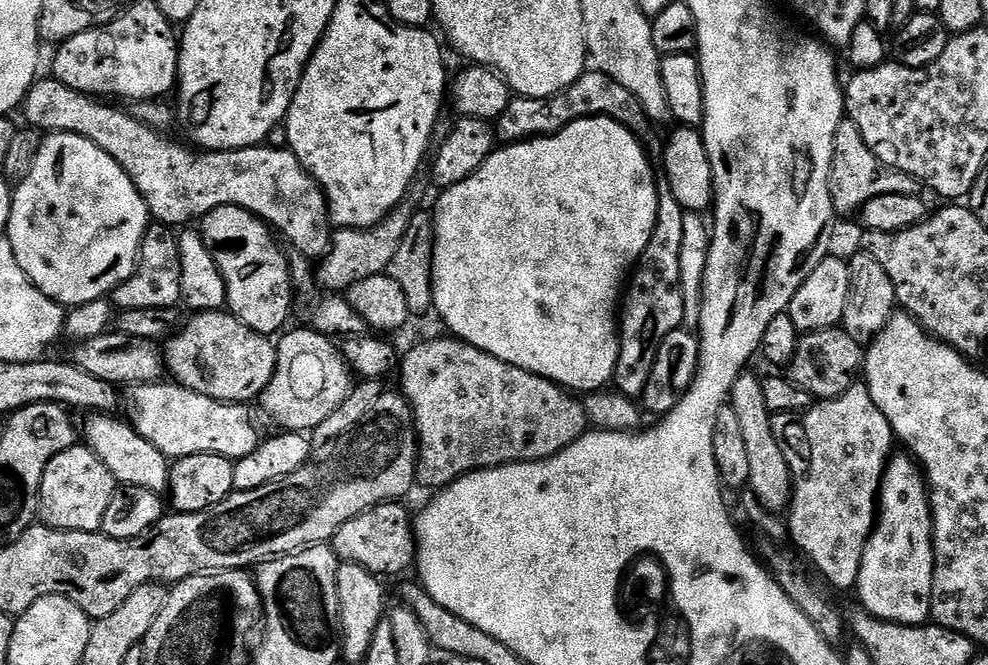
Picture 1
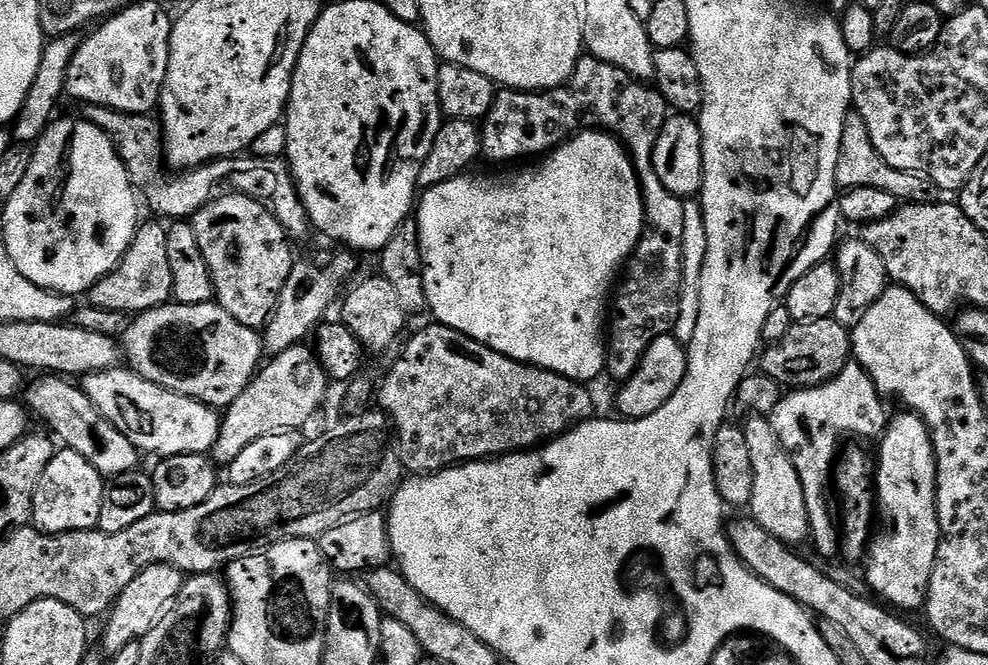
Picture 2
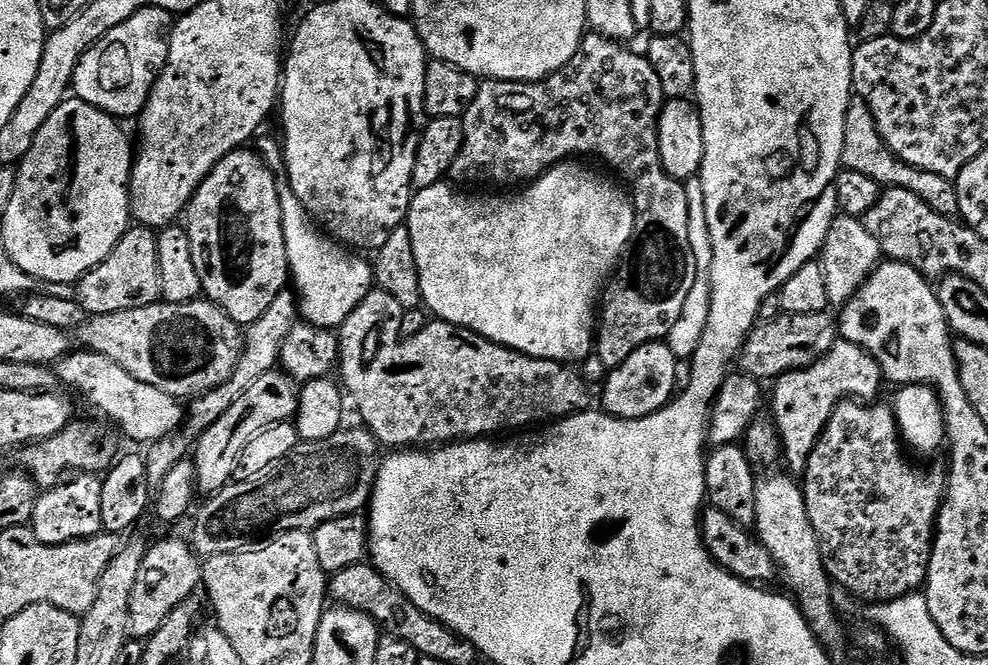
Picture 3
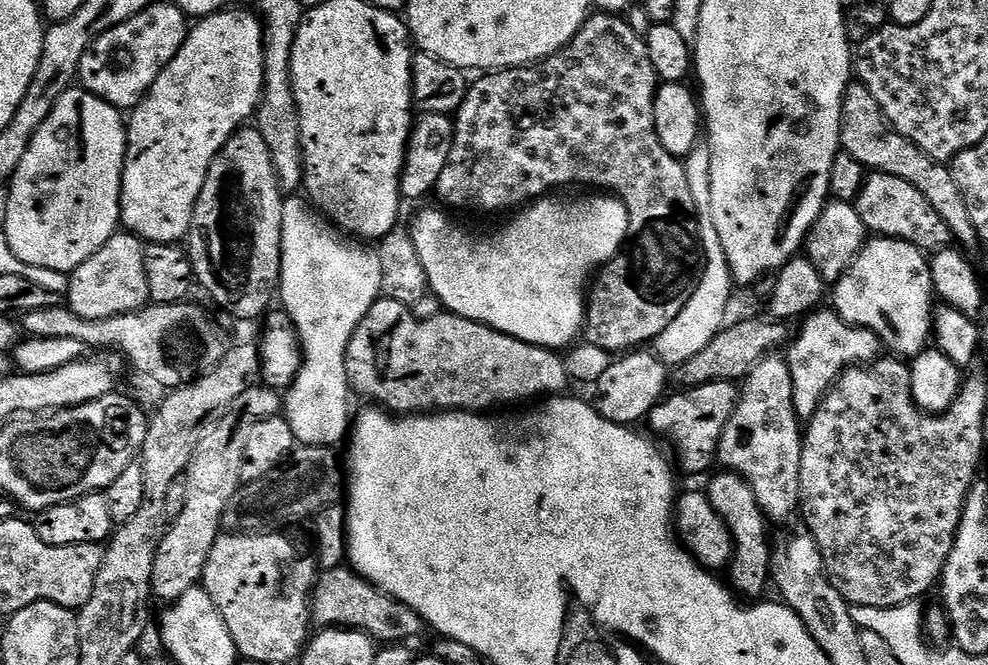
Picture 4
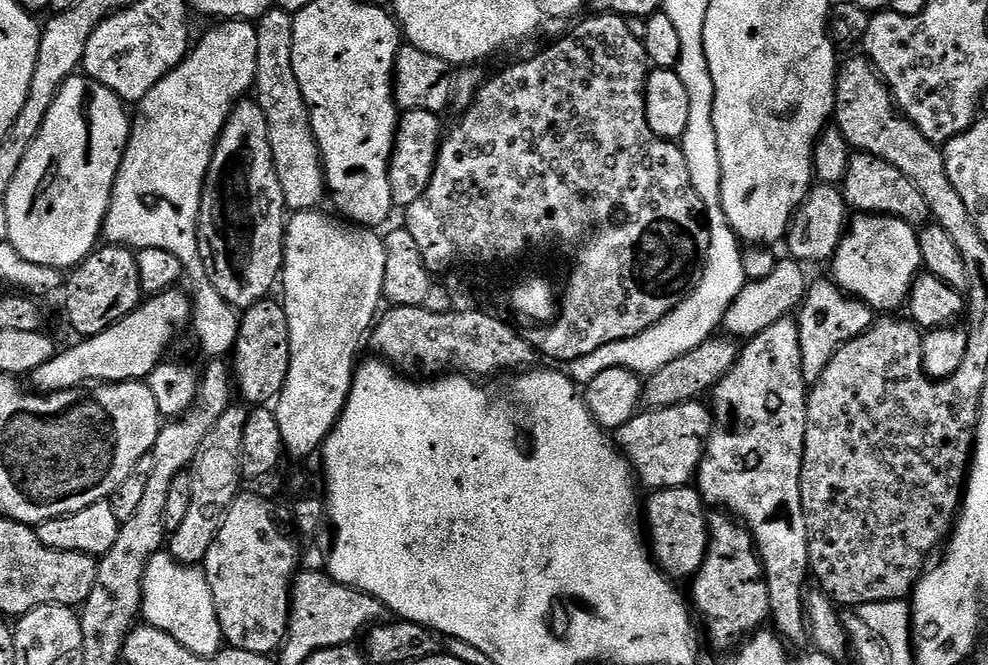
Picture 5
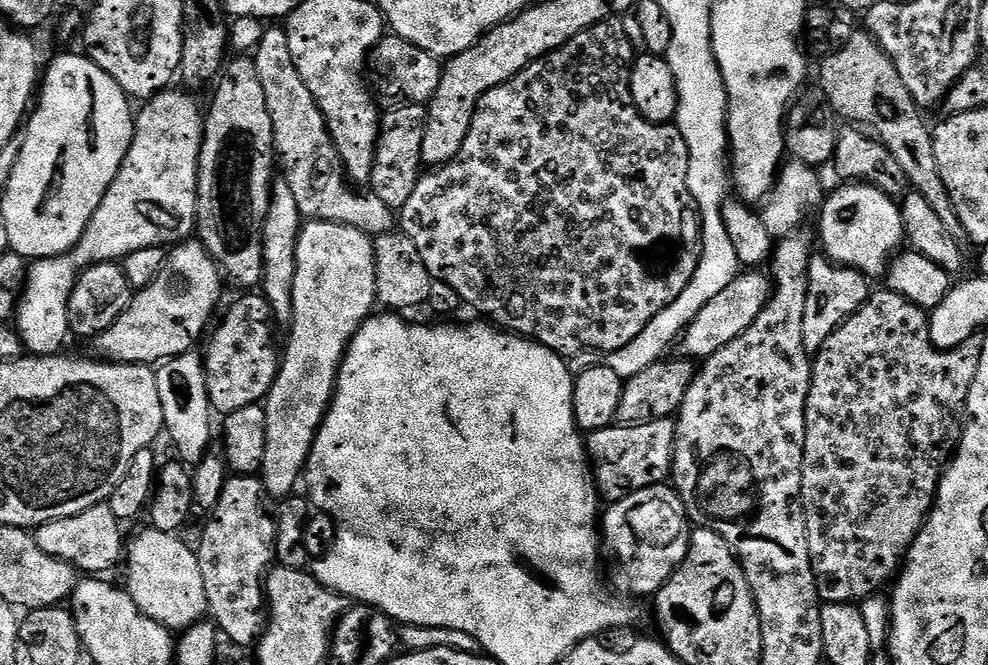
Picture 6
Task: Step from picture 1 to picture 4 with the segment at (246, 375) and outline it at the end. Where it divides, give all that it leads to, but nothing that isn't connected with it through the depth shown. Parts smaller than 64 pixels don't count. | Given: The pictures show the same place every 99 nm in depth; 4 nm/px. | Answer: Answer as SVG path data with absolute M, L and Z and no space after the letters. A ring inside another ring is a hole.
M193 302L182 304L152 304L143 308L141 312L131 312L118 318L106 318L105 320L83 320L78 318L78 314L71 312L68 307L47 308L46 310L30 310L22 318L22 328L29 337L38 338L78 338L78 342L84 344L85 349L108 348L113 353L119 354L125 361L128 360L144 376L149 376L156 384L161 384L164 390L181 388L183 384L192 384L198 377L205 376L224 356L226 343L224 336L220 333L218 325L212 321L212 316L208 312L203 312L198 305Z

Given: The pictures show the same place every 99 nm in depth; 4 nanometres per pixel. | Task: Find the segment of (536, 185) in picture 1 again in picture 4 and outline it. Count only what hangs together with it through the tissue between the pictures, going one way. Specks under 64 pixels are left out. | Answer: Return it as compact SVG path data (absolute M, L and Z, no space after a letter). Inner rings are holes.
M580 194L577 200L552 200L553 198L541 198L529 203L523 210L517 211L516 216L505 228L497 230L493 236L475 236L464 228L459 228L447 211L439 207L428 208L413 224L410 231L414 238L414 246L418 246L418 254L422 258L422 266L426 266L426 278L431 295L438 297L444 303L445 309L453 316L470 318L479 324L488 324L494 330L502 334L510 334L527 344L533 344L539 348L551 348L553 350L564 350L577 343L582 329L586 323L586 289L593 279L594 273L603 268L608 261L622 251L622 245L628 238L628 208L617 197L611 194Z

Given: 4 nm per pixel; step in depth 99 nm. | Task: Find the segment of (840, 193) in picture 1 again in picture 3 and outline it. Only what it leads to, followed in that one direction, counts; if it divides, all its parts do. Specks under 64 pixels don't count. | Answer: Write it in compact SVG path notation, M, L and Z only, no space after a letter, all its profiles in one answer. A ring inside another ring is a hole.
M859 98L848 101L842 164L844 168L858 170L858 174L866 174L866 178L874 178L874 182L884 188L905 188L918 194L918 198L938 210L938 214L953 218L960 216L955 183L942 178L942 174L930 174L930 170L915 168L899 160L886 146L882 134L878 134L878 126L874 122L874 114L870 114L870 106L866 106L866 102Z

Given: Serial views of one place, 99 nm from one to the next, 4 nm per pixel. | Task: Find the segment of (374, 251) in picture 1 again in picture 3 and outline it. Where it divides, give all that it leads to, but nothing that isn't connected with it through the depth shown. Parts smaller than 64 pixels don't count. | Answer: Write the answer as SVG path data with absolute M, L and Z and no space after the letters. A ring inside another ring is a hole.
M285 290L278 294L278 298L274 298L274 302L270 302L270 310L266 310L266 314L262 314L262 318L247 325L244 353L240 356L234 374L230 374L230 378L226 382L222 382L222 386L195 397L189 403L192 405L187 405L186 423L182 430L161 440L153 440L147 445L148 473L153 486L159 486L166 478L166 474L170 474L171 468L186 459L200 435L206 430L210 430L210 426L214 426L214 422L218 422L218 418L222 418L222 414L226 414L226 410L230 410L230 406L234 406L234 402L238 402L238 398L242 398L242 394L246 394L246 390L251 384L258 382L258 378L262 378L262 374L277 371L282 354L282 342L286 342L286 334L290 334L290 330L294 330L301 312L297 293Z

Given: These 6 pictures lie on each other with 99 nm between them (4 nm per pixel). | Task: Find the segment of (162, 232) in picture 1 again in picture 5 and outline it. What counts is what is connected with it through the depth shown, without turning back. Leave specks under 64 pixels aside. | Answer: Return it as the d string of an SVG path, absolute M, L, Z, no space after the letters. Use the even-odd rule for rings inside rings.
M105 243L67 273L62 289L64 312L77 337L102 334L142 302L142 282L138 282L136 252L123 244Z

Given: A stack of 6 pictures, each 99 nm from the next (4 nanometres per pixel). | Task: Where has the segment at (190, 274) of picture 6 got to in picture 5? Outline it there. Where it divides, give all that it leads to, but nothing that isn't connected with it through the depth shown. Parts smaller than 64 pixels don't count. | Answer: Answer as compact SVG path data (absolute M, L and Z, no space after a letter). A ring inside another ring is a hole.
M179 287L171 288L157 296L147 297L126 318L114 326L81 339L73 348L57 351L50 362L38 366L30 377L30 384L41 394L61 392L93 382L120 384L124 380L147 381L148 376L165 359L164 348L172 344L172 339L185 327L189 327L192 318L192 301L187 291Z

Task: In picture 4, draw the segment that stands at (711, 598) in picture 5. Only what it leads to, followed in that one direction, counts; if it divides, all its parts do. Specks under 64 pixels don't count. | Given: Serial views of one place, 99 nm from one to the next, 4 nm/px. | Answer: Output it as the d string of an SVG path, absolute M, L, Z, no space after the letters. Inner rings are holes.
M727 470L718 472L711 477L713 480L706 485L706 491L710 506L714 506L717 514L724 519L732 535L732 543L734 545L732 563L726 569L727 575L732 575L732 580L730 579L731 587L741 597L748 596L744 598L763 597L760 595L767 588L770 588L770 577L772 574L772 554L774 548L773 545L768 545L770 521L758 506L758 500L754 498L754 492L750 490L746 478L742 478L736 472Z

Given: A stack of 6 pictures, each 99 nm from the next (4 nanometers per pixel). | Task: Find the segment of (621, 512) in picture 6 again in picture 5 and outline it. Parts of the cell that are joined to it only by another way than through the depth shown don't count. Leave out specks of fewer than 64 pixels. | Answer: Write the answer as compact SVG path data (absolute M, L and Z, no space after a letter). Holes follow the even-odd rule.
M692 486L662 488L653 491L649 496L652 497L645 508L643 505L642 516L643 519L644 516L648 519L646 536L650 541L651 555L673 581L687 581L695 576L702 562L708 557L708 516L705 502Z

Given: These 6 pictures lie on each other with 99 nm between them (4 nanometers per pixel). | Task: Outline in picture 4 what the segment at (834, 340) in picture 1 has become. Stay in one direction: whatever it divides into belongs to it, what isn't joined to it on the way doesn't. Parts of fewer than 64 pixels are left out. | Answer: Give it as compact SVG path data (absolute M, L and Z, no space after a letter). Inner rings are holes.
M775 318L767 319L744 320L741 324L734 325L733 328L731 326L721 328L720 333L710 342L710 346L706 346L706 350L694 354L694 358L690 358L690 362L679 365L675 369L675 379L677 376L684 383L681 385L685 389L697 388L715 380L743 381L758 361L763 360L765 356L775 353L777 350L783 349L789 343L789 325Z

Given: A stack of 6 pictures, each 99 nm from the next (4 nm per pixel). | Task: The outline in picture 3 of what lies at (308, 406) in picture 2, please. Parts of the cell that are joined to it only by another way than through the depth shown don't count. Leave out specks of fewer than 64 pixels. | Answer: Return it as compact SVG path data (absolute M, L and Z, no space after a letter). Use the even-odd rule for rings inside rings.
M277 370L262 374L262 378L251 384L246 394L242 394L242 398L238 398L238 402L234 402L234 406L230 406L230 410L226 410L226 414L222 414L222 418L218 418L218 422L214 422L214 426L210 426L210 430L206 430L195 441L194 459L200 492L220 492L233 483L242 450L246 450L248 443L254 442L254 438L258 438L262 430L270 430L270 426L291 421L299 408L300 388L287 372Z

